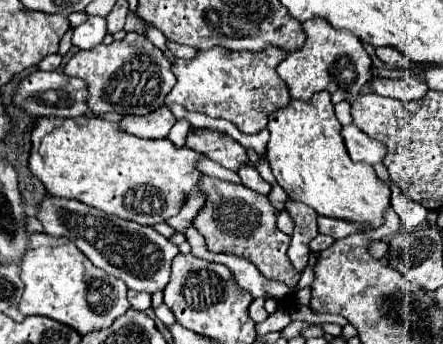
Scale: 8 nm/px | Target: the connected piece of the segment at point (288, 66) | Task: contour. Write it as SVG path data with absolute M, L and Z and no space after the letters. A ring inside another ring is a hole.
M312 18L302 22L302 30L306 34L306 42L302 48L288 52L286 58L278 64L280 78L288 84L292 98L308 100L314 92L328 90L332 94L332 102L342 102L348 98L356 98L362 86L370 80L372 60L364 50L362 42L350 32L338 32L326 20Z

